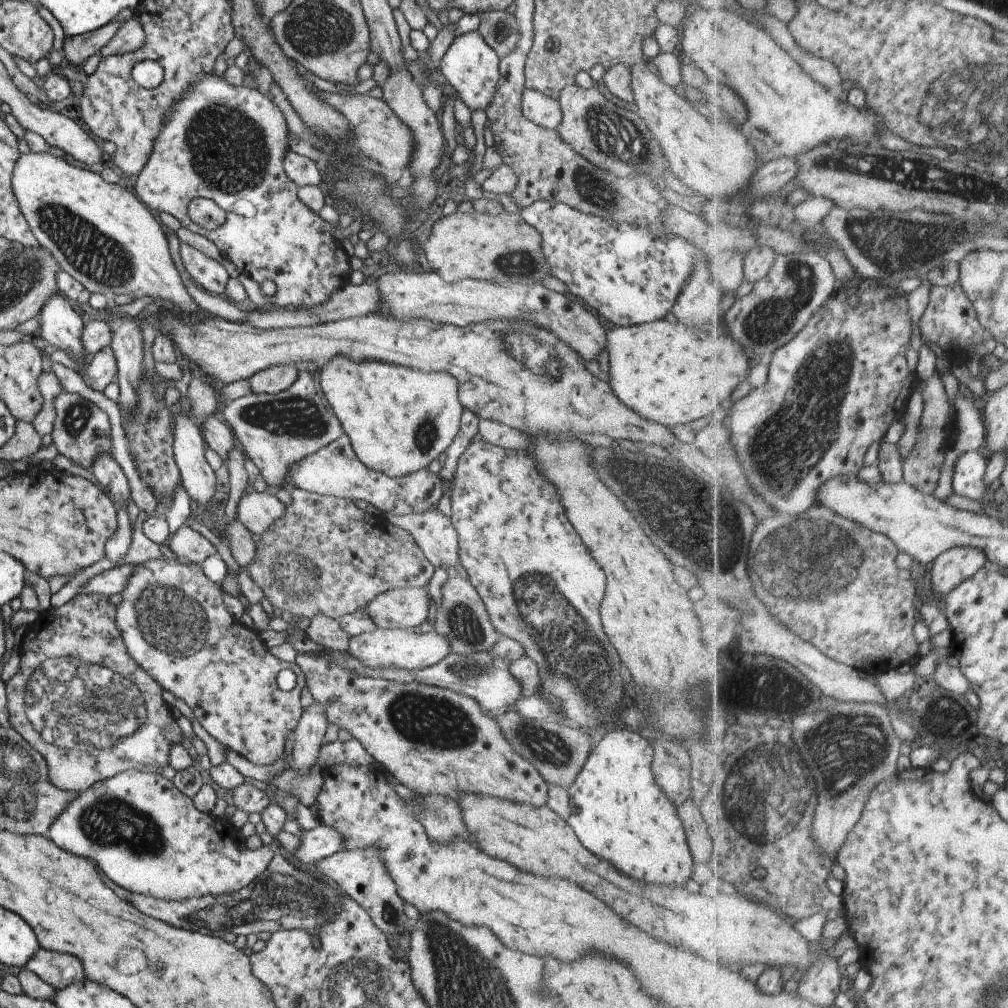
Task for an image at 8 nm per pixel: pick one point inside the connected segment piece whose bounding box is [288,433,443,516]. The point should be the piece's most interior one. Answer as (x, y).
(334, 470)

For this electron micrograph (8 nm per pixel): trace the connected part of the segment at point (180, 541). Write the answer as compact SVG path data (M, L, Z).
M186 524L181 525L171 536L168 548L178 561L196 565L201 565L207 556L216 553L215 546L211 542Z

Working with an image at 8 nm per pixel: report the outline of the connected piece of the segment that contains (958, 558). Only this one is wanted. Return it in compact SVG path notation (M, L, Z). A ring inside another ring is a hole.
M970 546L955 547L940 554L930 572L931 595L942 602L962 582L977 574L987 560L984 550Z

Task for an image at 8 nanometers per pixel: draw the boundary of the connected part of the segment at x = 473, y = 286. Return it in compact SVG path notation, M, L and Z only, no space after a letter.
M425 267L417 272L399 271L394 274L378 270L370 277L375 281L378 292L378 307L373 313L382 317L392 317L396 321L425 319L456 327L485 321L522 321L555 335L585 364L606 348L606 331L601 325L601 318L591 314L583 302L575 302L573 298L551 291L541 283L500 285L477 279L448 283Z

